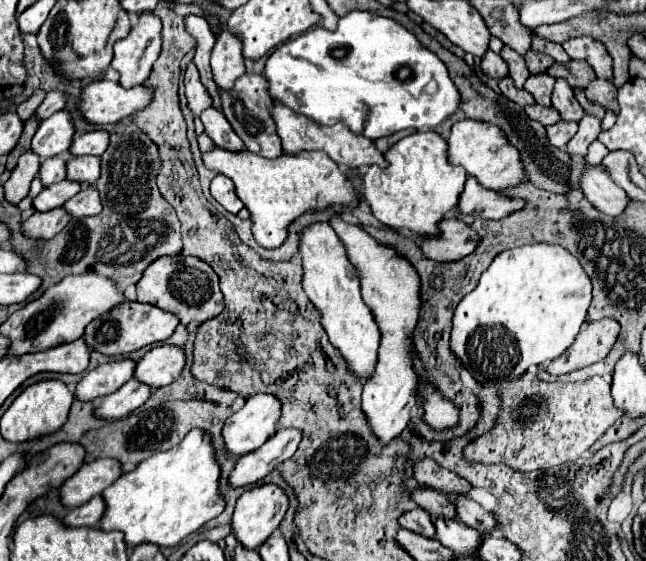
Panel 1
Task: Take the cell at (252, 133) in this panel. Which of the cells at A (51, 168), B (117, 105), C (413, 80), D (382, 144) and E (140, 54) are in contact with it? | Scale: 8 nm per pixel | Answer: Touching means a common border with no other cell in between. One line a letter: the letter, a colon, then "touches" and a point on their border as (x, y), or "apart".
A: apart
B: apart
C: touches (267, 88)
D: apart
E: apart

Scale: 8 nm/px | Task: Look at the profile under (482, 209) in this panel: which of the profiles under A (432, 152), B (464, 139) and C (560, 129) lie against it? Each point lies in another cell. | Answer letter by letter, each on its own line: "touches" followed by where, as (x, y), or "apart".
A: touches (461, 192)
B: touches (485, 186)
C: apart

